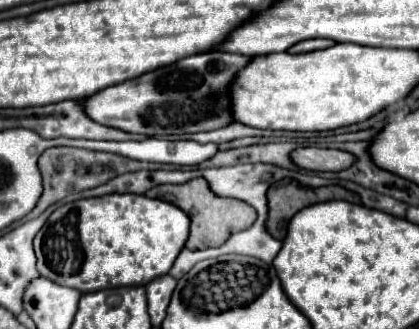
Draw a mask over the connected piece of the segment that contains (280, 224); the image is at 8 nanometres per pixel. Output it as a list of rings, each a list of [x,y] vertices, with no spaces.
[[[279,183],[273,185],[267,193],[269,197],[269,219],[267,219],[267,229],[269,233],[283,241],[287,223],[293,219],[297,211],[301,211],[307,205],[315,205],[319,201],[331,201],[331,199],[347,199],[347,201],[359,201],[359,197],[345,187],[339,185],[329,185],[329,187],[299,187],[297,183]]]

